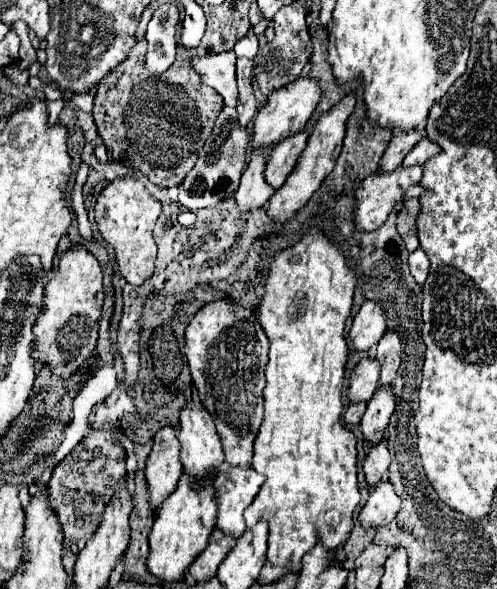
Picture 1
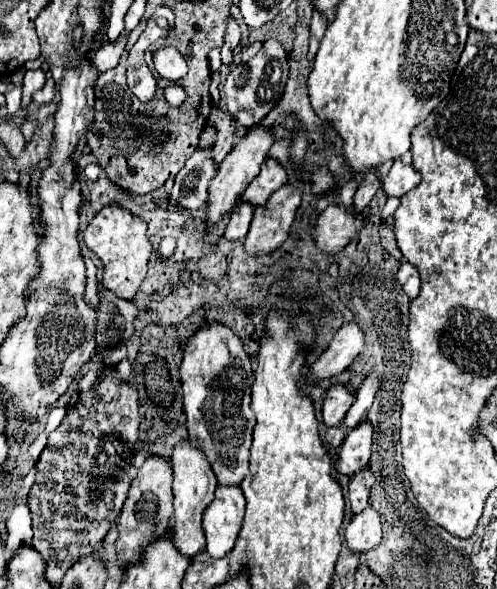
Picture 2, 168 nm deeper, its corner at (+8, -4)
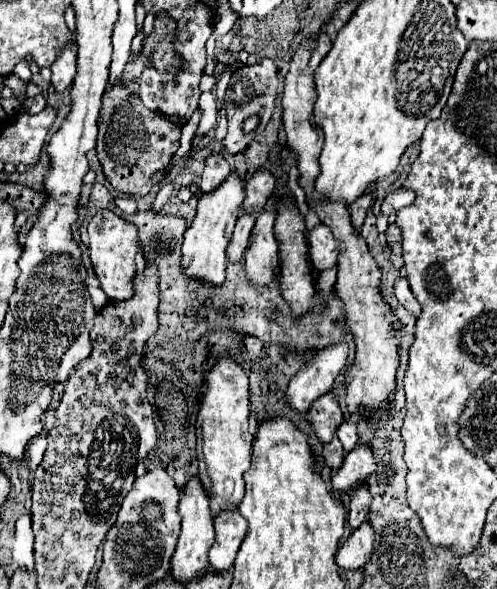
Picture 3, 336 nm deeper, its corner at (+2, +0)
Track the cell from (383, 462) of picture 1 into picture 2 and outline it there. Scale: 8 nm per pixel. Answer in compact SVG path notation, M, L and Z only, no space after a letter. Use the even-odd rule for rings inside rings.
M369 468L357 472L351 476L351 482L349 482L349 502L351 502L351 512L353 514L359 514L363 508L367 508L369 504L369 490L371 490L371 484L375 482L373 474Z

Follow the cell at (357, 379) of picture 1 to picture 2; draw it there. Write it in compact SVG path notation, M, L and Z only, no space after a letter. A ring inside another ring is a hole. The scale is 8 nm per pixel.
M333 384L325 392L325 400L323 400L323 408L321 408L325 426L327 428L339 426L353 402L355 402L355 396L343 384Z

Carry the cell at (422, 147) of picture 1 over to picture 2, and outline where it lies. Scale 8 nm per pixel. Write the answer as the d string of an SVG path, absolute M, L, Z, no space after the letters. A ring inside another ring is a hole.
M395 160L391 172L383 180L383 192L387 198L391 198L391 196L401 198L409 190L417 188L419 182L421 182L421 176L413 170L413 166L407 166L401 160Z

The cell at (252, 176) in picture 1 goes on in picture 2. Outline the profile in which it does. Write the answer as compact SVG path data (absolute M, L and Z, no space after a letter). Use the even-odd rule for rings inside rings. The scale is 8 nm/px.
M239 202L235 206L235 210L229 216L227 230L225 230L225 238L227 240L243 240L245 238L245 234L249 230L249 224L251 224L253 210L255 208L251 204L247 204L247 202Z

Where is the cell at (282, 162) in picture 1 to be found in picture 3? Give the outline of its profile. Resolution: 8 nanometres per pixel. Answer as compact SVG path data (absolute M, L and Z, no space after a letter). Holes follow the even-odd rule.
M259 170L251 176L247 184L247 196L243 200L243 212L259 214L265 202L273 196L277 188L277 178L269 170Z

